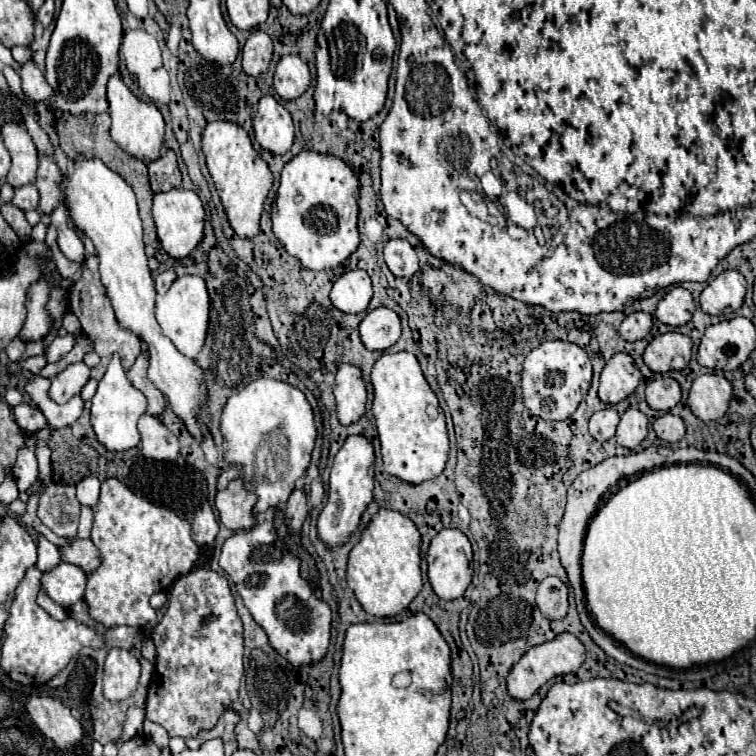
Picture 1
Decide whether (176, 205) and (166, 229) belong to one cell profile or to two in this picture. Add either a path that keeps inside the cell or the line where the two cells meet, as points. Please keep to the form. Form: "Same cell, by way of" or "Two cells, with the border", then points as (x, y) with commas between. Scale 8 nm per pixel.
Same cell, by way of (169, 217)

